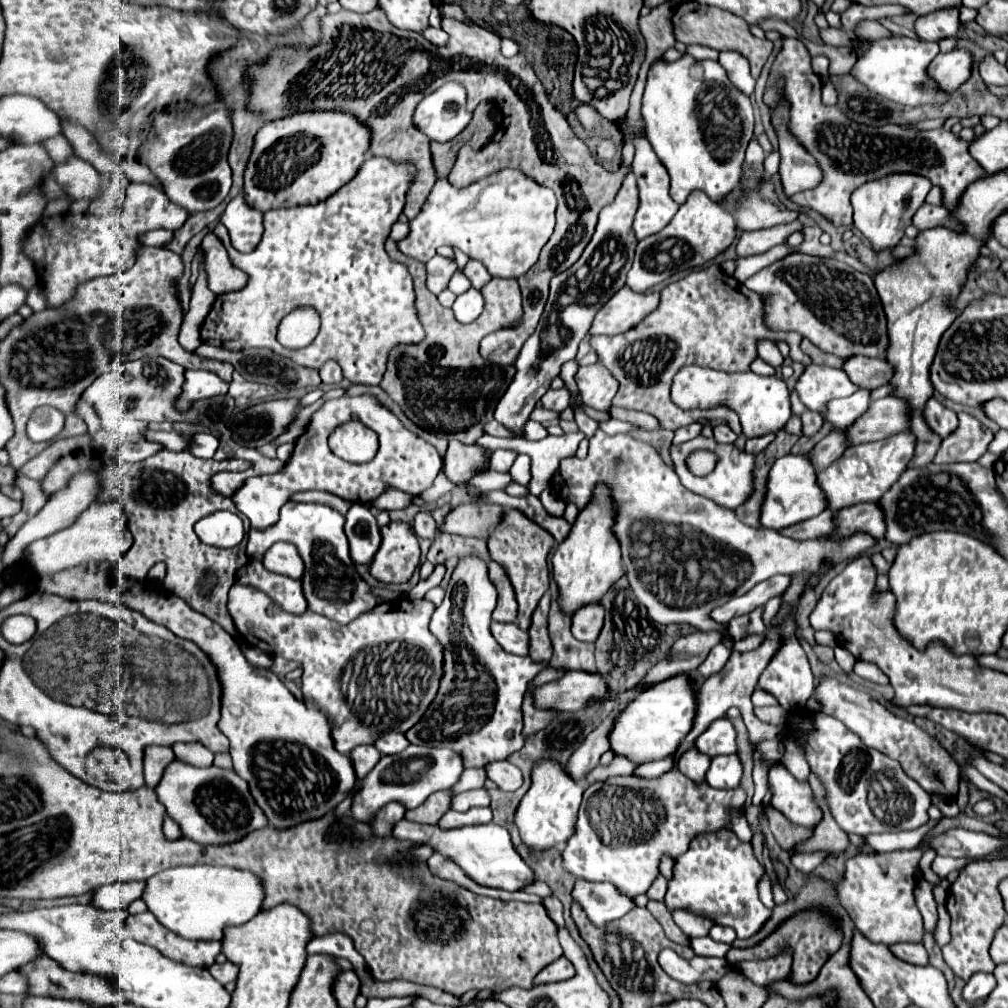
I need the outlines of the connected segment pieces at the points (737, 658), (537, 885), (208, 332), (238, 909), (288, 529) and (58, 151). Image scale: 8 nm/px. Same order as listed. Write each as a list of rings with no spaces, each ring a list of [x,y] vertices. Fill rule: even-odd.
[[[785,607],[777,613],[777,617],[773,619],[773,629],[771,629],[771,633],[767,633],[767,639],[763,641],[763,645],[761,645],[759,649],[749,651],[749,653],[743,653],[743,655],[739,655],[739,651],[733,651],[731,657],[729,657],[729,661],[727,661],[727,665],[725,665],[719,673],[707,677],[705,683],[697,689],[697,695],[695,695],[695,699],[697,699],[697,711],[695,711],[693,729],[691,729],[689,735],[683,739],[679,751],[673,753],[673,769],[677,769],[679,755],[683,755],[683,753],[693,745],[693,741],[697,739],[697,735],[701,735],[715,719],[725,717],[725,713],[727,713],[729,707],[739,707],[739,709],[741,709],[741,715],[743,715],[743,721],[745,721],[745,725],[747,725],[751,743],[759,743],[759,741],[767,741],[767,739],[783,739],[785,729],[787,729],[785,725],[781,725],[781,729],[779,729],[779,727],[773,727],[773,725],[769,725],[769,723],[759,721],[759,719],[753,715],[751,693],[753,693],[755,687],[757,687],[757,679],[759,679],[761,671],[765,669],[765,665],[769,663],[769,659],[773,657],[773,653],[775,653],[777,647],[779,647],[779,629],[777,629],[777,625],[779,625],[779,621],[783,619],[785,613],[787,613]]]
[[[533,881],[533,883],[525,885],[525,887],[523,887],[523,891],[525,891],[525,893],[535,893],[535,895],[539,895],[539,897],[551,895],[551,889],[549,889],[549,887],[547,887],[547,883],[543,883],[543,881]]]
[[[367,157],[365,163],[361,165],[361,171],[355,175],[355,179],[351,179],[329,199],[315,205],[295,207],[295,209],[267,211],[263,215],[263,227],[265,227],[263,239],[251,253],[245,255],[235,251],[235,247],[229,241],[227,227],[223,227],[223,223],[217,223],[213,231],[217,231],[217,237],[221,237],[231,263],[243,273],[247,273],[249,279],[243,289],[217,295],[209,315],[201,325],[203,343],[225,347],[231,351],[265,347],[309,369],[321,369],[325,361],[337,359],[345,379],[349,379],[351,383],[379,385],[385,373],[387,351],[397,343],[403,341],[419,343],[425,337],[417,311],[413,307],[415,293],[413,293],[411,275],[405,265],[393,261],[383,249],[391,225],[397,221],[397,217],[403,211],[405,193],[411,185],[411,179],[413,179],[413,167],[393,165],[385,157]],[[299,305],[311,305],[319,311],[321,329],[311,345],[307,345],[305,349],[291,351],[279,345],[277,327],[283,315],[287,315]]]
[[[211,865],[175,867],[149,877],[141,899],[159,923],[179,937],[221,941],[225,927],[243,925],[259,913],[263,887],[249,871]]]
[[[287,501],[281,507],[281,519],[273,527],[267,527],[263,531],[249,531],[247,555],[261,557],[269,549],[269,545],[277,541],[293,543],[299,551],[299,557],[303,559],[305,571],[301,583],[311,611],[345,625],[379,603],[375,595],[369,595],[369,585],[355,569],[355,563],[349,555],[349,543],[343,531],[343,515],[339,515],[335,509],[319,503]]]
[[[55,135],[55,139],[45,139],[45,143],[41,143],[41,145],[45,147],[45,151],[49,153],[49,157],[55,163],[63,163],[67,157],[73,155],[73,149],[63,135]]]

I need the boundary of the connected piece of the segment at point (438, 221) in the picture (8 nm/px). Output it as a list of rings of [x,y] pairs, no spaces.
[[[503,169],[467,189],[455,189],[447,179],[437,179],[423,209],[409,221],[409,235],[397,241],[403,255],[427,263],[437,247],[459,247],[473,259],[479,259],[493,277],[521,277],[527,273],[541,247],[549,241],[555,227],[555,195],[537,185],[521,171]]]

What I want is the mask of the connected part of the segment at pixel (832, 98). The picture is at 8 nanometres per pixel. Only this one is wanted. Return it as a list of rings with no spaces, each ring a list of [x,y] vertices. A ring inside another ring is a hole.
[[[827,81],[822,87],[822,102],[825,105],[834,105],[837,103],[838,95],[837,91],[832,85],[831,81]]]

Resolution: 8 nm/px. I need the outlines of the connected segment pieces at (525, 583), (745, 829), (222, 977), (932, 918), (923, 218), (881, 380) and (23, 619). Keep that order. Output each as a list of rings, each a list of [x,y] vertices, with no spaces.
[[[507,509],[505,515],[503,515],[503,521],[491,531],[487,543],[489,543],[491,559],[497,561],[507,571],[507,575],[511,579],[511,585],[517,593],[517,603],[519,603],[517,625],[523,631],[529,631],[531,615],[533,615],[539,599],[543,597],[543,593],[549,589],[547,553],[555,545],[555,539],[547,529],[543,529],[541,525],[537,525],[535,521],[525,517],[521,511]]]
[[[732,809],[731,811],[733,831],[741,841],[751,842],[753,833],[743,813]]]
[[[225,961],[225,963],[213,963],[209,967],[209,971],[211,971],[213,979],[217,979],[221,985],[225,985],[229,981],[235,981],[235,977],[237,977],[237,967],[233,963],[229,963],[229,961]]]
[[[921,879],[915,887],[915,903],[917,903],[917,909],[921,911],[923,915],[923,921],[925,921],[925,929],[929,933],[933,933],[933,927],[935,927],[935,921],[937,921],[937,903],[933,899],[933,893],[931,893],[933,885],[927,883],[925,879]]]
[[[923,203],[917,213],[913,215],[913,225],[923,231],[923,229],[931,229],[931,227],[939,227],[939,225],[945,225],[945,227],[951,227],[951,229],[959,229],[955,217],[941,205],[929,205],[929,203]]]
[[[853,355],[853,359],[845,359],[843,371],[857,387],[863,389],[875,389],[879,385],[885,385],[893,375],[893,369],[885,359],[871,359],[861,355]]]
[[[13,615],[2,624],[3,637],[13,644],[22,644],[31,639],[37,631],[37,623],[29,615]]]

